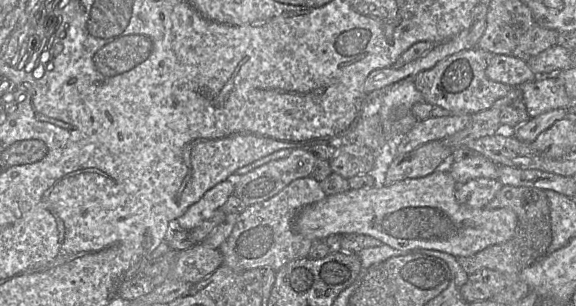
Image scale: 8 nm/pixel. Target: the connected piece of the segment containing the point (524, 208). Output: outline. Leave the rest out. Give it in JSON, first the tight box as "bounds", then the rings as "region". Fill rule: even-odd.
{"bounds":[458,185,552,274],"region":[[[503,185],[495,197],[486,205],[489,209],[510,208],[518,218],[514,235],[506,242],[486,247],[468,257],[458,257],[458,262],[468,274],[488,268],[504,274],[519,274],[547,254],[552,242],[550,205],[545,190],[531,186]]]}

